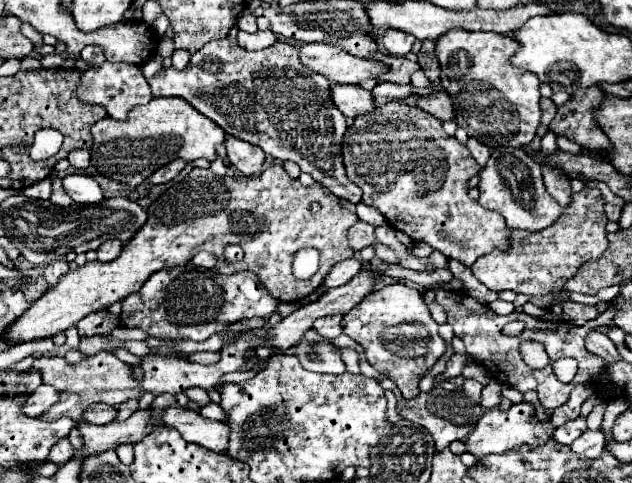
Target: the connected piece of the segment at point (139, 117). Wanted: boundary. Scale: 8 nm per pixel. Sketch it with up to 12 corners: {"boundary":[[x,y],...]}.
{"boundary":[[180,98],[92,126],[92,166],[138,188],[214,160],[226,134]]}

